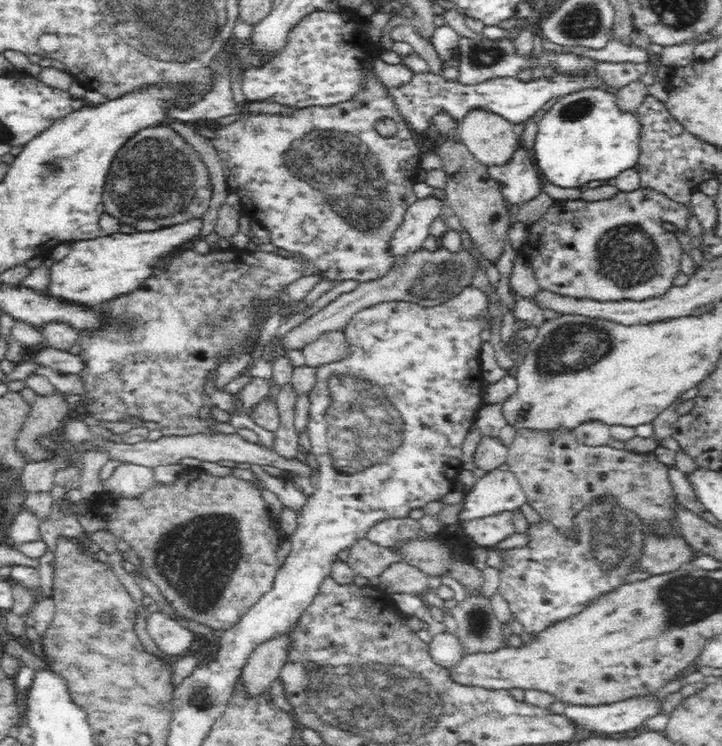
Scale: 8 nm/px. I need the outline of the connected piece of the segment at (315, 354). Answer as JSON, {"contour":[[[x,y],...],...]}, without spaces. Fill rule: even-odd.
{"contour":[[[341,330],[321,334],[314,342],[309,342],[301,348],[305,365],[317,368],[322,364],[336,362],[347,353],[347,342]]]}

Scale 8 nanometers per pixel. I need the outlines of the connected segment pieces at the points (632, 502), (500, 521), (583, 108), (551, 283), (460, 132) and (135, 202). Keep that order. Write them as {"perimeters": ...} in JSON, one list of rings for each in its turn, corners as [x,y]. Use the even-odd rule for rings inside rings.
{"perimeters":[[[[522,428],[507,447],[505,464],[517,474],[527,504],[566,539],[579,540],[575,519],[598,498],[614,498],[618,508],[638,516],[644,526],[642,534],[645,538],[676,539],[683,536],[679,518],[676,518],[680,504],[668,471],[672,466],[662,463],[654,452],[633,453],[607,445],[588,447],[579,443],[570,430],[544,434]]],[[[504,512],[489,518],[478,518],[460,524],[478,547],[494,546],[515,533],[514,514]]],[[[582,87],[561,96],[558,102],[540,118],[537,123],[538,133],[532,144],[531,158],[538,168],[542,183],[552,184],[558,188],[582,188],[589,182],[604,183],[617,178],[624,170],[633,168],[639,157],[638,116],[620,112],[616,97],[601,88]]],[[[653,188],[619,191],[612,198],[598,202],[584,202],[582,199],[559,200],[529,225],[528,244],[524,246],[522,254],[530,256],[530,263],[542,289],[575,299],[644,302],[664,296],[672,288],[674,278],[682,272],[683,248],[676,232],[686,231],[692,218],[692,206],[674,201],[674,198]],[[664,222],[670,222],[676,232],[665,230],[662,227]]],[[[473,111],[457,126],[455,136],[487,167],[506,166],[521,147],[514,125],[486,111]]],[[[165,122],[138,130],[115,154],[102,203],[105,217],[116,217],[140,231],[153,231],[201,220],[209,208],[211,189],[200,153]]]]}

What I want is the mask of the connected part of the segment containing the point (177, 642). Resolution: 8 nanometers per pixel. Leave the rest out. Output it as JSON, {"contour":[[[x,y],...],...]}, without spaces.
{"contour":[[[163,612],[149,613],[146,628],[158,649],[167,655],[184,655],[196,640],[196,633],[185,623]]]}

